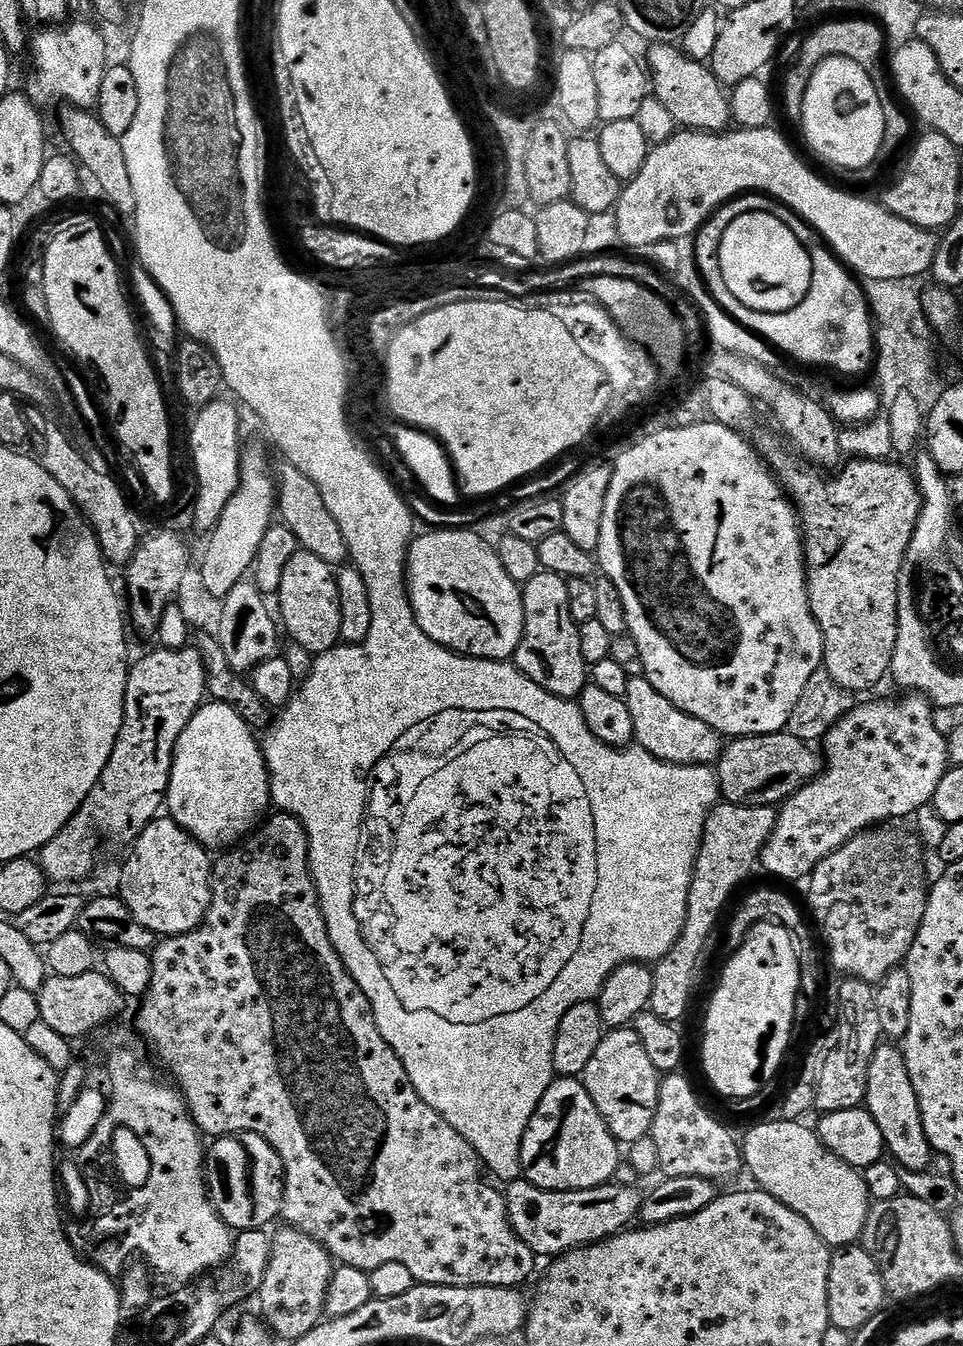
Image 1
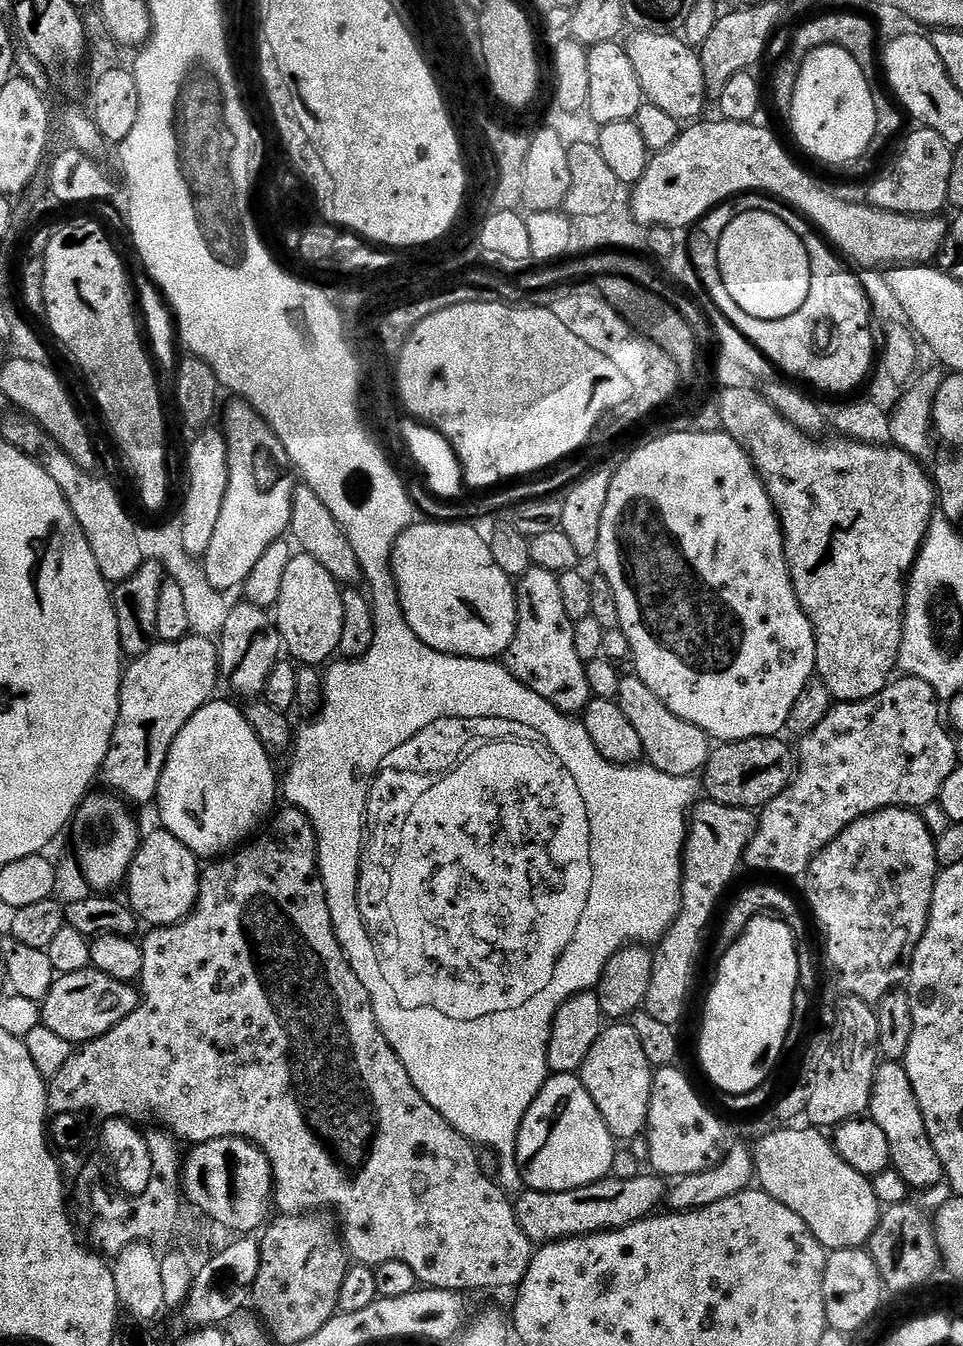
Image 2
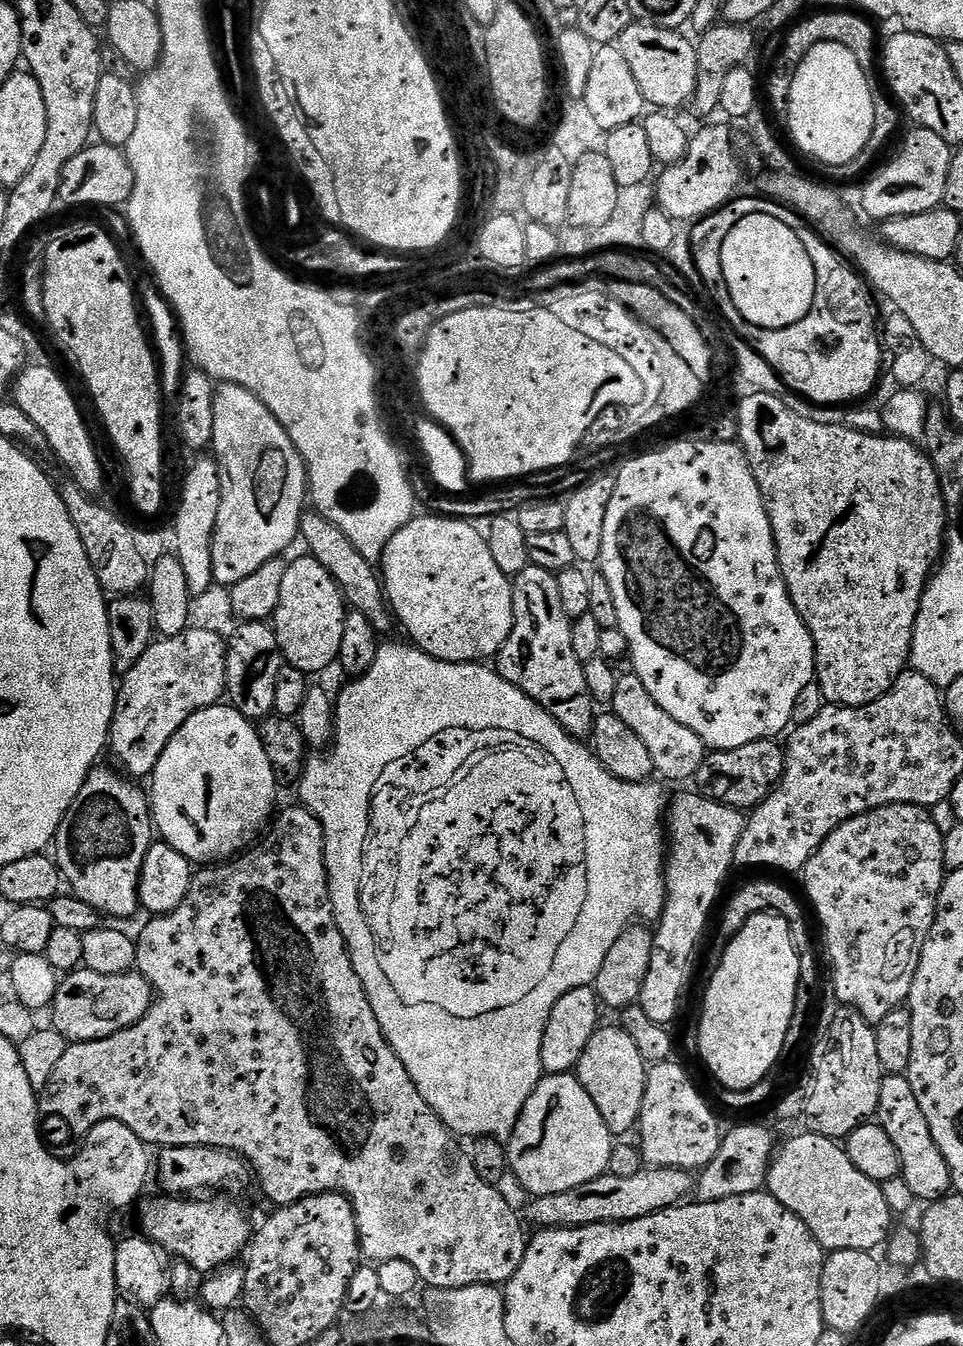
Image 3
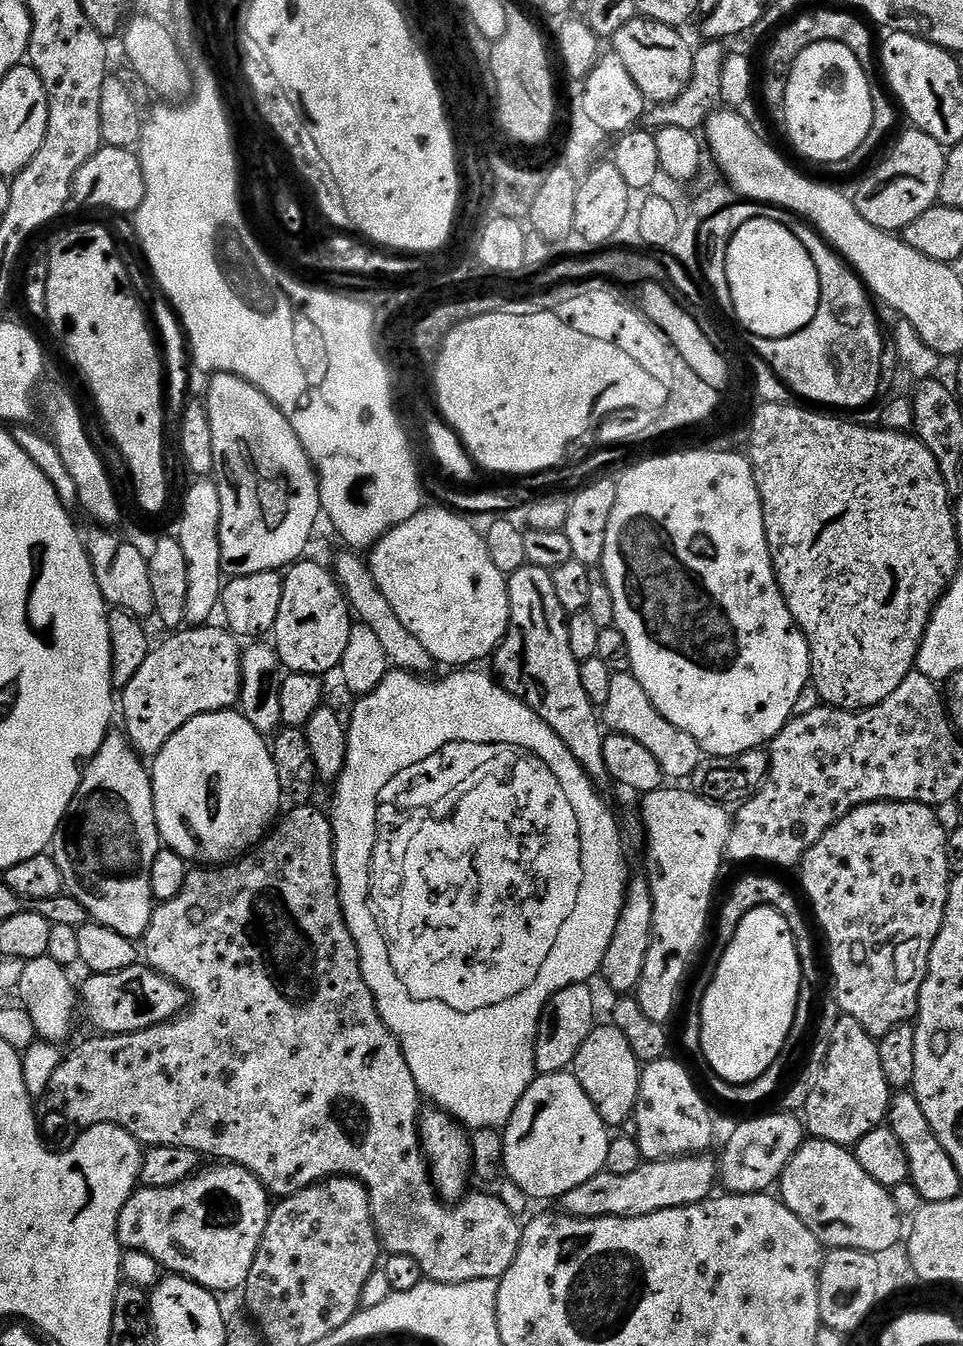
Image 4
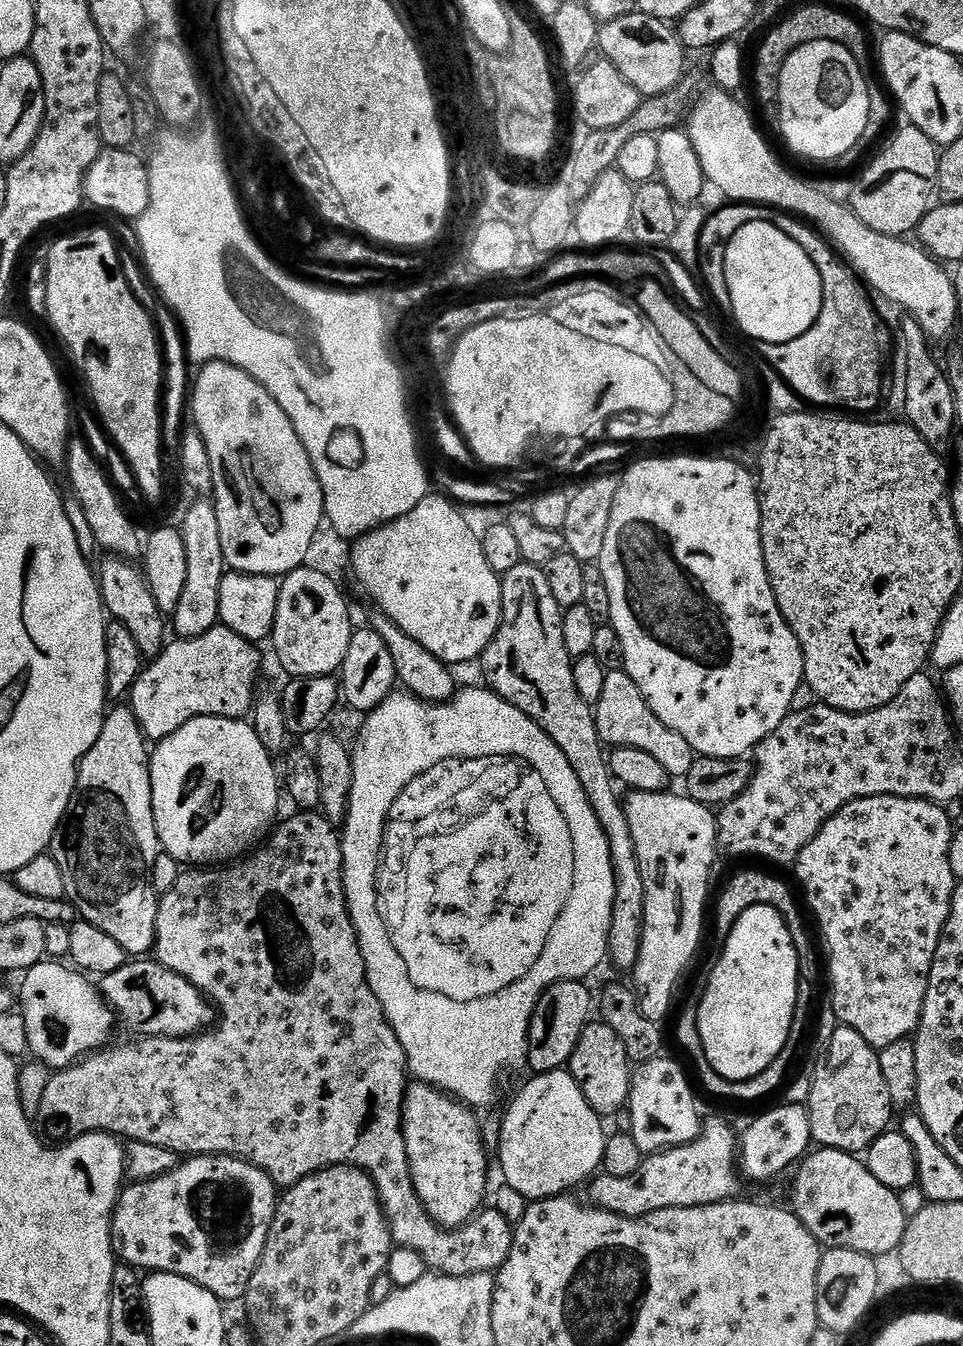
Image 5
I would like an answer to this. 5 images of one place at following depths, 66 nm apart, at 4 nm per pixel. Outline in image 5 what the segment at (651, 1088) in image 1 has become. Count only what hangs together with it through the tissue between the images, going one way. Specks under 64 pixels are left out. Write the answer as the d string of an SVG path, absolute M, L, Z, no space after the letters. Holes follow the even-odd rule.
M590 1022L584 1027L582 1038L578 1038L578 1046L574 1046L570 1071L582 1094L586 1094L586 1102L590 1102L592 1109L602 1118L625 1111L632 1089L634 1065L628 1059L626 1046L622 1046L622 1038L618 1038L618 1034L614 1034L608 1024Z

